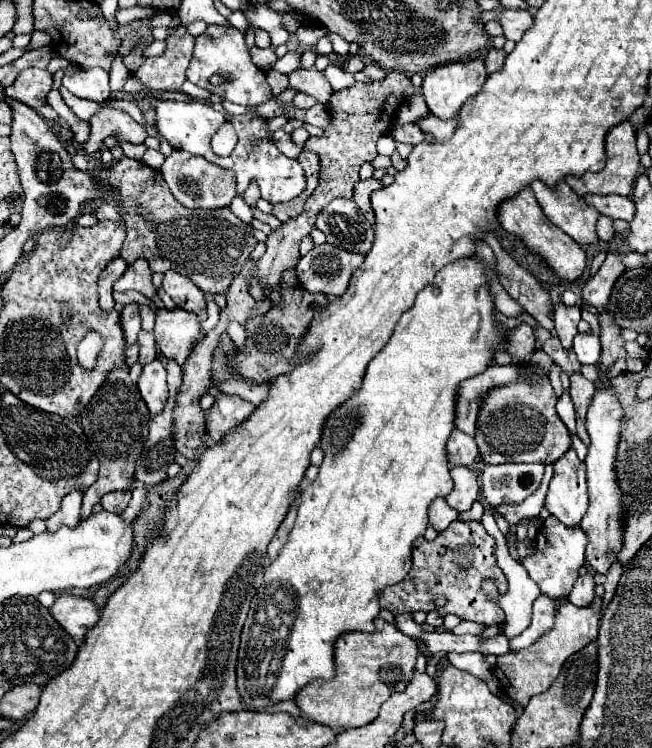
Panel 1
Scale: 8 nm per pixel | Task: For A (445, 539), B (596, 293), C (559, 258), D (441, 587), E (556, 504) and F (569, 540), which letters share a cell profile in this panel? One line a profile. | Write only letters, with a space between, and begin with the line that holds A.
A D
B
C
E
F

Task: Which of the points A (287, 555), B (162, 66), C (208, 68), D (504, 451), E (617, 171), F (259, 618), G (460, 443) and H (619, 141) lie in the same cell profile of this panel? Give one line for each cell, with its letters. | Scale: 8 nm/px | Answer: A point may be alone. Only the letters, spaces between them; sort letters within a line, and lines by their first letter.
A F
B
C
D
E H
G

